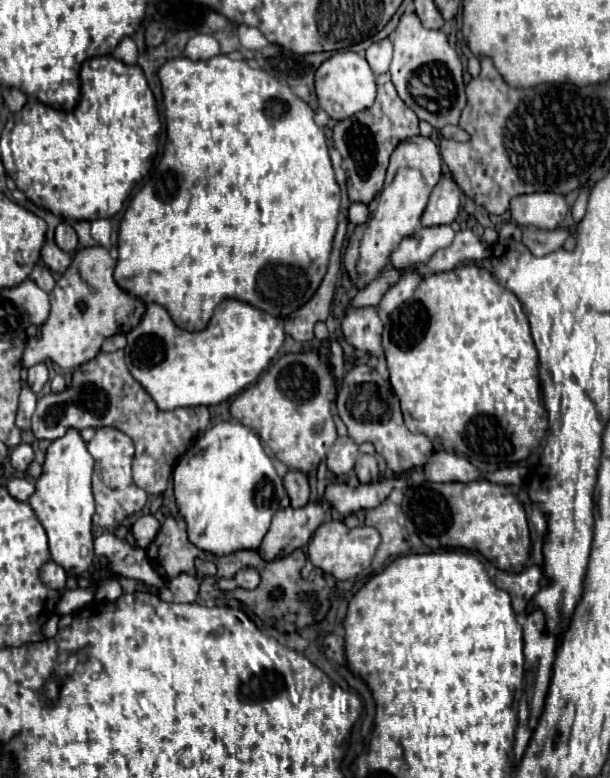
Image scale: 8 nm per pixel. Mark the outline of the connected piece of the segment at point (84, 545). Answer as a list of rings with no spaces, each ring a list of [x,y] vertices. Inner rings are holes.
[[[68,431],[64,437],[50,443],[42,475],[36,481],[36,493],[28,501],[48,533],[52,561],[64,567],[68,575],[76,577],[88,571],[94,563],[94,545],[92,545],[94,497],[90,489],[92,469],[94,469],[94,459],[88,453],[80,433]]]

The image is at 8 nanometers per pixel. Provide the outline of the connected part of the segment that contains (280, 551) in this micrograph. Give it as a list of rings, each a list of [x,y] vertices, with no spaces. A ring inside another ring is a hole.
[[[308,503],[300,509],[280,509],[272,517],[270,531],[258,549],[260,555],[268,561],[274,561],[284,555],[290,555],[294,549],[304,547],[318,529],[318,525],[324,523],[324,517],[326,515],[320,503]]]

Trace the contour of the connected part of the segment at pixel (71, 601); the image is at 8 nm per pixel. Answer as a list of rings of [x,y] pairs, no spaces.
[[[70,589],[62,595],[60,603],[58,603],[58,613],[66,615],[66,613],[74,613],[80,607],[88,605],[94,599],[94,591],[90,589]]]

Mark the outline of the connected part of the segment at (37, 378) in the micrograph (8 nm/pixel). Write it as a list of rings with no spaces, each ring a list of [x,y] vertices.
[[[44,363],[32,365],[32,367],[28,369],[26,381],[28,381],[28,385],[32,387],[34,393],[40,393],[42,387],[44,387],[44,383],[48,381],[48,369],[46,369],[46,365],[44,365]]]

